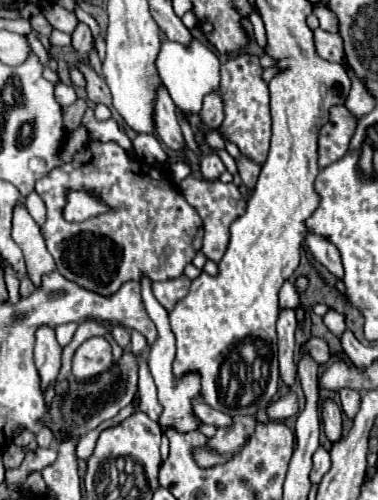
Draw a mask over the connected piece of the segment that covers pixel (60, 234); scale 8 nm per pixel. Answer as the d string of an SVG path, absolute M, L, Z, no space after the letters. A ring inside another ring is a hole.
M88 139L86 147L78 151L72 159L74 161L54 167L46 177L36 181L36 193L44 199L48 209L46 223L42 225L42 235L46 239L48 251L56 261L56 269L70 281L76 281L78 285L94 289L102 295L118 291L124 281L142 281L142 277L148 277L150 281L156 282L180 277L184 267L194 259L194 255L202 247L204 223L198 211L182 197L182 193L170 183L170 179L166 177L164 183L164 175L158 167L138 161L138 157L124 151L114 141L104 143L98 139ZM82 187L98 193L98 197L102 197L102 201L106 201L106 205L110 205L112 211L92 217L90 221L68 223L62 217L64 193L66 189L82 189Z

